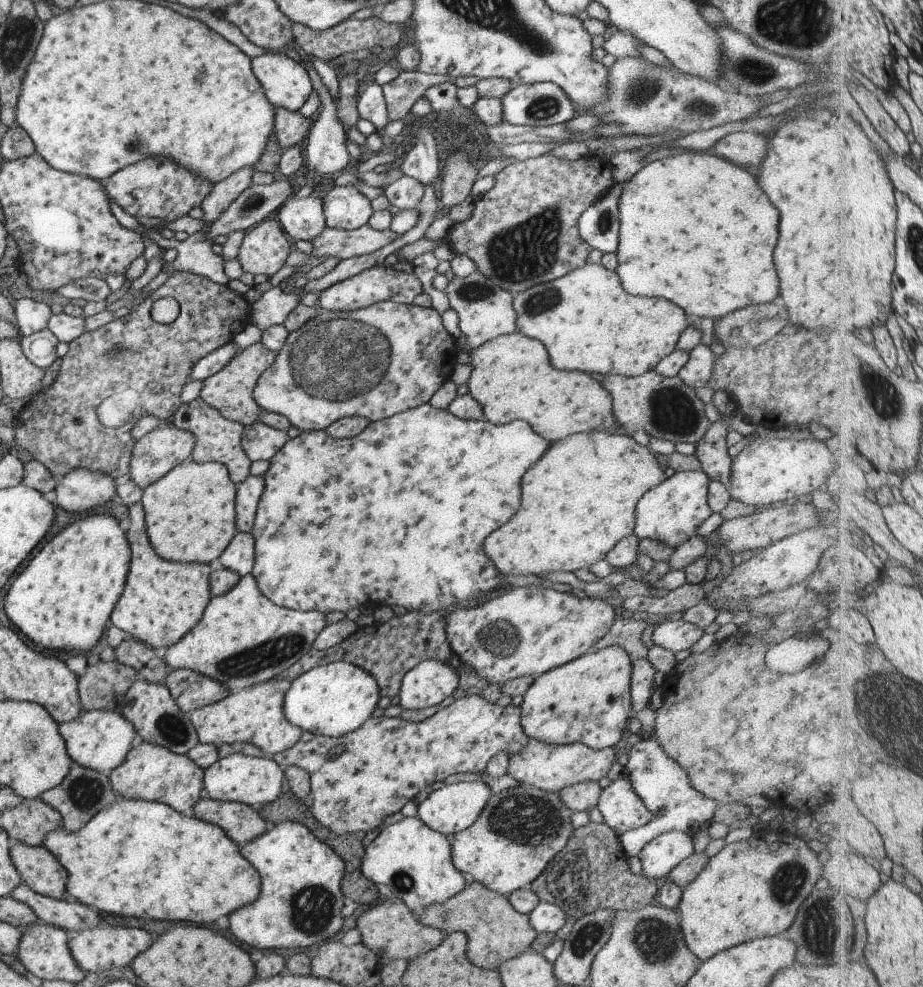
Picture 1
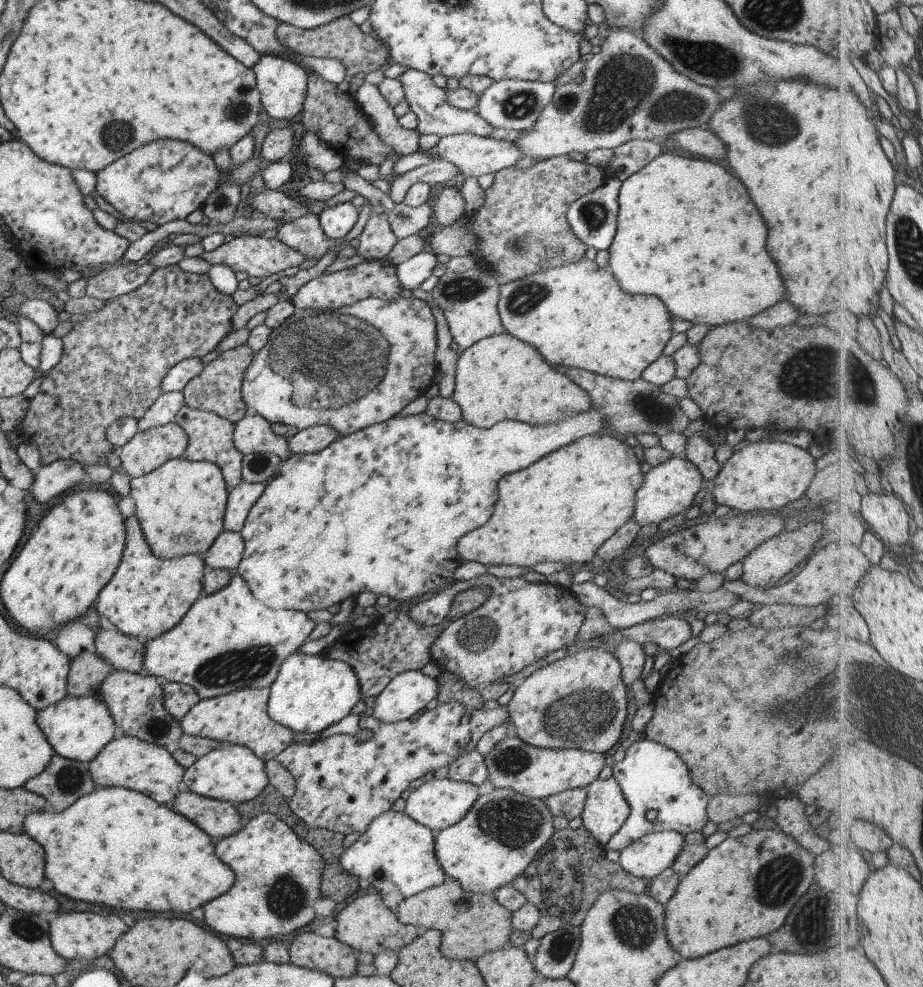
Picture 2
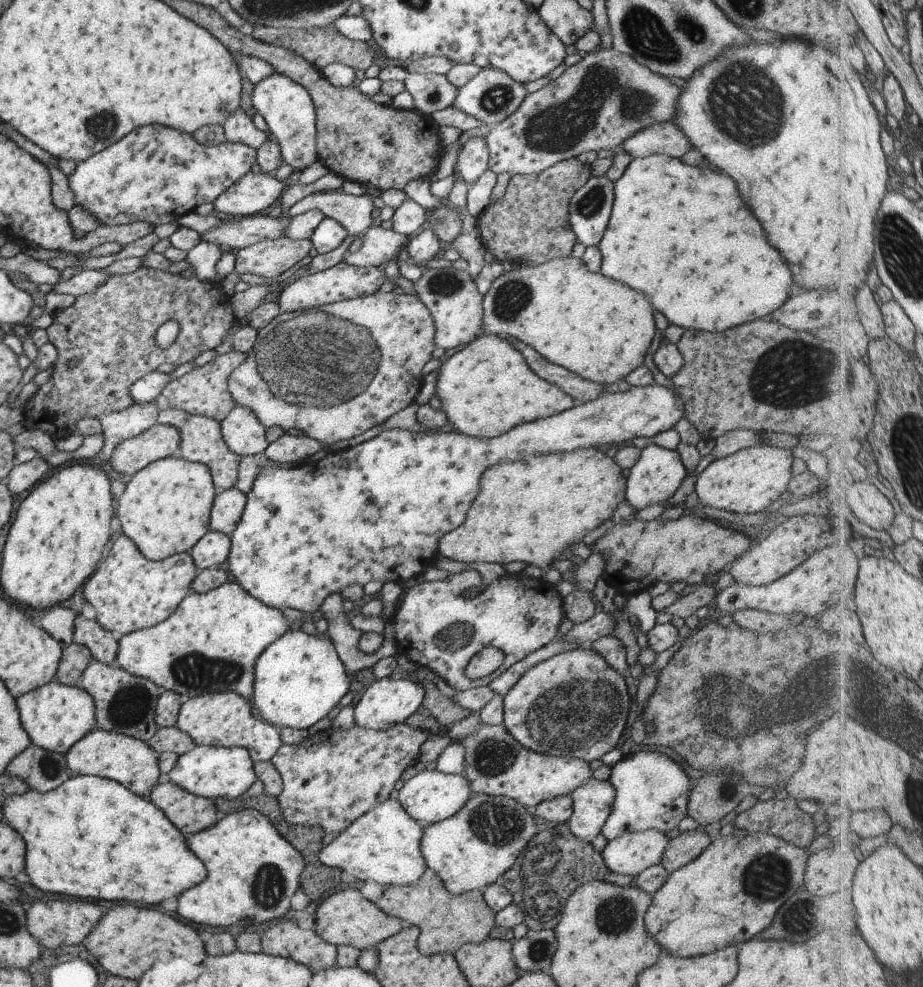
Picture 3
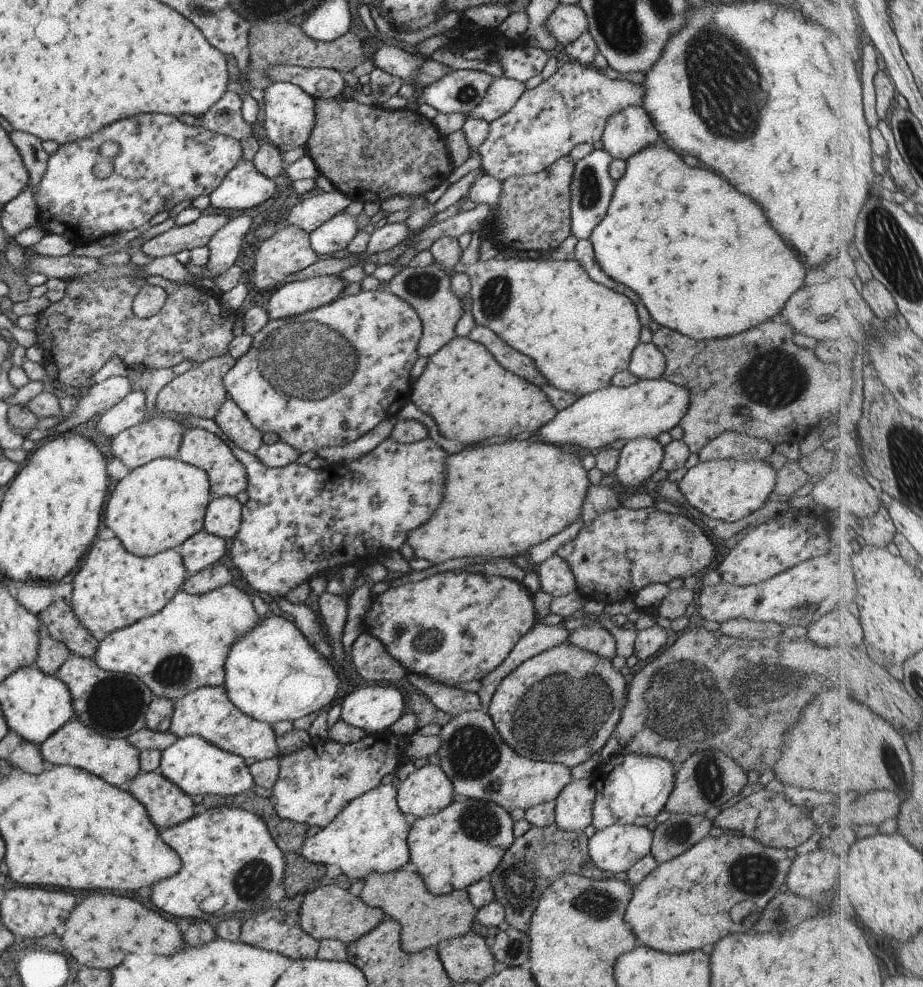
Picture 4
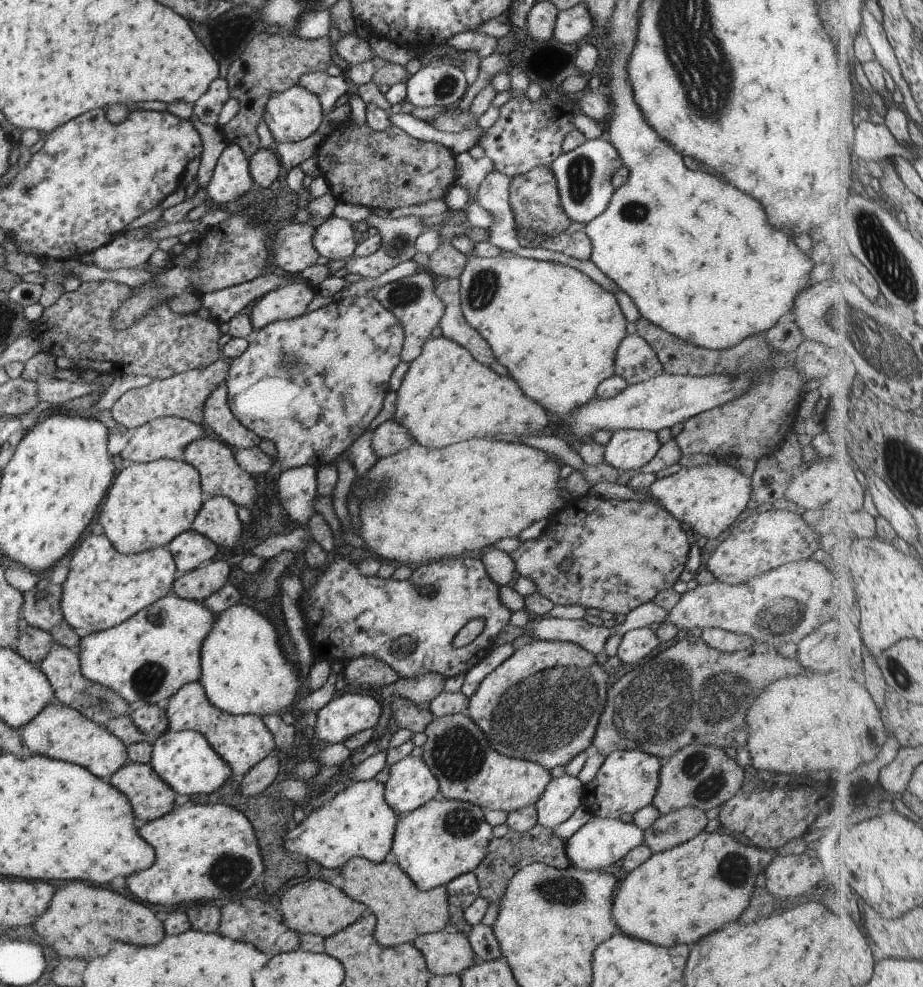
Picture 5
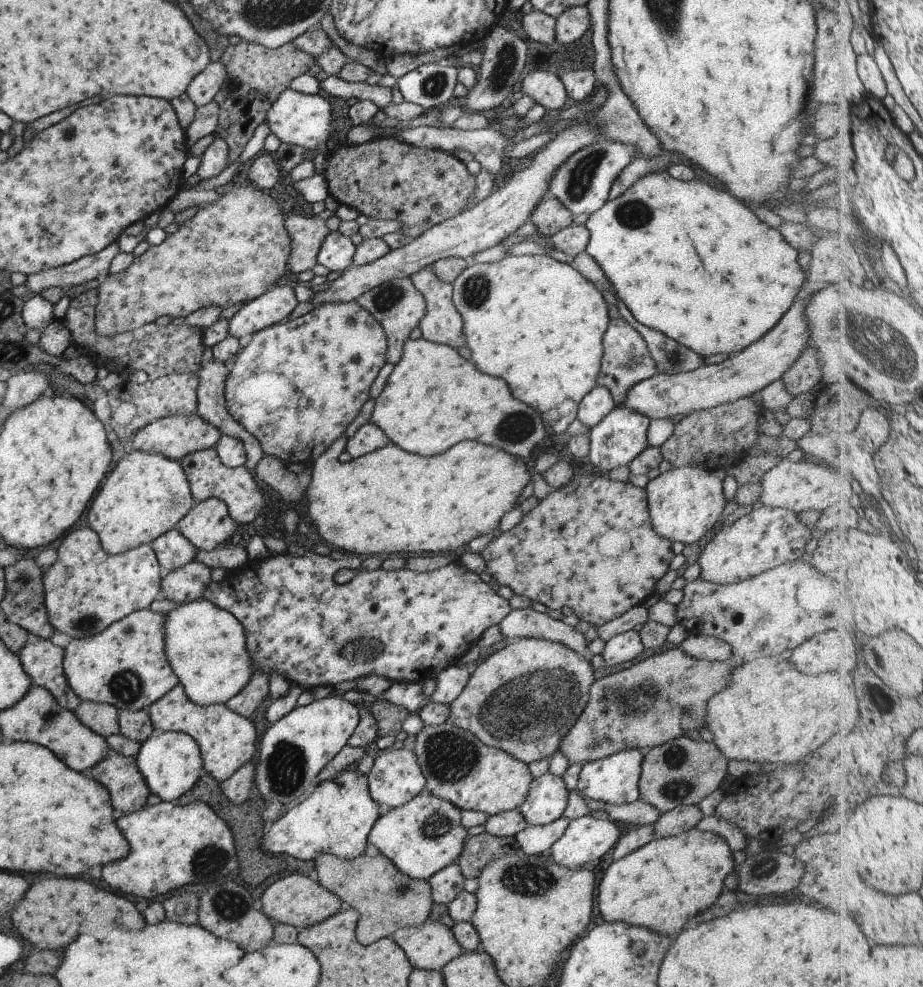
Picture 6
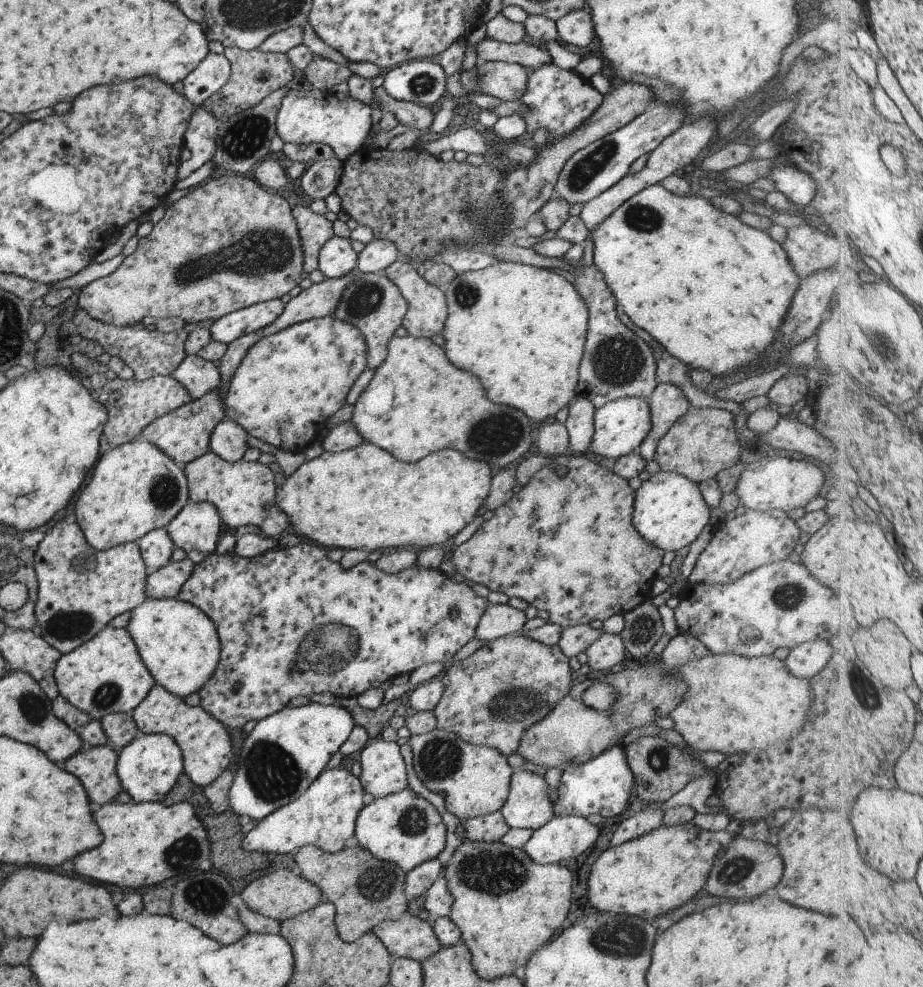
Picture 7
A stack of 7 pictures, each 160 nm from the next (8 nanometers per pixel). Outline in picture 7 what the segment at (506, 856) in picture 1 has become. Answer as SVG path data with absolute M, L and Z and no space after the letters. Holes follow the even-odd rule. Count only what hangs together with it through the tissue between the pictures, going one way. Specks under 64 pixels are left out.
M405 788L398 793L373 799L360 809L355 819L354 836L359 846L375 858L393 863L407 873L423 861L435 859L443 850L445 825L433 805L411 789Z

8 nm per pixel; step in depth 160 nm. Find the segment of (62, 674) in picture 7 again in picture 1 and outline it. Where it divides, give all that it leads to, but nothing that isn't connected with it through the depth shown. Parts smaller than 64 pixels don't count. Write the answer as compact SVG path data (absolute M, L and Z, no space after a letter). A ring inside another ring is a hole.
M247 573L247 576L242 576L227 594L217 598L211 596L198 623L171 645L162 659L170 670L191 669L218 680L225 690L236 693L251 685L265 683L295 664L299 658L309 652L312 642L325 626L327 622L321 612L296 611L273 604L265 595L257 592L253 576Z

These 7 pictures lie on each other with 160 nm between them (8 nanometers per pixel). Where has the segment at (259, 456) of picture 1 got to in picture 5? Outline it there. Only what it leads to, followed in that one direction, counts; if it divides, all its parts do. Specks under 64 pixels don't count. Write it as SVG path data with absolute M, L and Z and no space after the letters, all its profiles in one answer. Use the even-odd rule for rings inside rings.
M225 382L217 384L217 388L205 398L203 404L202 424L206 424L232 450L258 447L261 440L245 429L234 417L227 406L227 390Z

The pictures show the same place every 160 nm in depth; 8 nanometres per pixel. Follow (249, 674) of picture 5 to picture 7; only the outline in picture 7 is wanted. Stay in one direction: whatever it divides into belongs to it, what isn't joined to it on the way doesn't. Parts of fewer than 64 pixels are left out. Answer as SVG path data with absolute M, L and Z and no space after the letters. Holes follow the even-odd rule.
M177 598L173 599L146 599L131 612L126 631L132 636L138 655L147 671L154 678L154 682L161 685L171 694L180 699L187 694L193 694L208 681L218 665L220 656L220 640L217 636L213 621L191 603L185 603Z

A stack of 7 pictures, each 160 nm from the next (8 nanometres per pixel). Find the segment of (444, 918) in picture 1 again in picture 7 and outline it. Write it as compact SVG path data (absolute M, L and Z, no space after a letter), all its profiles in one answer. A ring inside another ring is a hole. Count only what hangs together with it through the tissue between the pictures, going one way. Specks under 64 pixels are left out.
M303 845L294 852L293 857L301 871L299 876L313 883L321 891L323 900L329 900L334 906L334 923L340 939L346 943L356 941L360 936L369 933L380 922L396 921L406 911L408 900L404 893L405 873L393 863L375 858L359 845L343 847L340 851L329 854L317 850L313 845Z

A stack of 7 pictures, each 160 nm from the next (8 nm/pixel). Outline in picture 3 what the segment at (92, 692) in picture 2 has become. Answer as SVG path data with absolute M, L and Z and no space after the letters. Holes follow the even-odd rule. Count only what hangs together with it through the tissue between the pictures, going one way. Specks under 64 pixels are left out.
M75 642L62 646L62 655L57 667L54 680L68 687L77 687L80 684L82 671L93 662L89 649Z

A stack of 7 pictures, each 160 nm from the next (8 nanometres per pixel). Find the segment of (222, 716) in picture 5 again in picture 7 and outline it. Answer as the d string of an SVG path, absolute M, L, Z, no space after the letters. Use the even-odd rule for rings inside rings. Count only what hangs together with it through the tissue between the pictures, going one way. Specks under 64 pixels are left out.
M157 683L132 710L131 716L139 734L169 735L177 743L182 754L182 772L198 787L204 788L211 784L232 764L235 754L226 726L208 715L201 707L187 705L183 699L171 694Z

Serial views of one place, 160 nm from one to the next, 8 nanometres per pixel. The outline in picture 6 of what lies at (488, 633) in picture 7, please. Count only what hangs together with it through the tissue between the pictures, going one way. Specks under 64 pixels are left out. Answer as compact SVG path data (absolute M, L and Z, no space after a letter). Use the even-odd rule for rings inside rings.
M530 608L512 609L509 614L497 622L497 627L505 638L535 638L549 640L555 643L561 643L567 646L569 650L578 654L585 654L585 640L589 640L589 635L580 634L573 630L571 626L563 624L561 620L552 620L547 614L540 614Z

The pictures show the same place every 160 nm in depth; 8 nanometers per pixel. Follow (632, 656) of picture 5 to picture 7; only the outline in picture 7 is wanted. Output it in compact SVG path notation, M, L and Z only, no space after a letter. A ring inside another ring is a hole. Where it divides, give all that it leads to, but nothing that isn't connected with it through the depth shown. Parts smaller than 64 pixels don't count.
M601 633L601 636L584 650L590 672L606 672L627 658L623 641L619 635Z

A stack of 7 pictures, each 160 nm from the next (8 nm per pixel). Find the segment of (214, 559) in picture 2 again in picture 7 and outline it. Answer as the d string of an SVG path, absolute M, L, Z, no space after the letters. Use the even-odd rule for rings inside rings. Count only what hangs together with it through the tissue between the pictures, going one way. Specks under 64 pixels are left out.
M165 527L144 534L136 543L147 573L155 572L165 566L170 561L169 557L175 548Z

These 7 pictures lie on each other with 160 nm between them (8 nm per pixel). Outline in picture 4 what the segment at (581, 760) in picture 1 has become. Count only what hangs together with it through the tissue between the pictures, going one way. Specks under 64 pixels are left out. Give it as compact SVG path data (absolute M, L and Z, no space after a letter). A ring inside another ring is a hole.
M485 710L463 712L456 717L451 717L449 722L440 727L439 738L441 744L435 754L439 757L438 767L449 778L456 798L497 804L507 812L515 808L525 811L527 808L555 800L561 788L571 781L570 769L563 764L533 761L513 753L513 750L501 740Z

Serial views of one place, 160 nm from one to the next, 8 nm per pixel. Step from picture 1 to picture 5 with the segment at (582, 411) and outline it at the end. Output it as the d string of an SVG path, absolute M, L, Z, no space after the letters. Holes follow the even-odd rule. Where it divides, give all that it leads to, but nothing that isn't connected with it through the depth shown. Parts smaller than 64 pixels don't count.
M441 337L425 340L419 356L409 362L395 394L392 419L409 428L411 436L427 448L495 434L529 434L547 425L543 408L523 396L511 378L477 364L465 348Z

